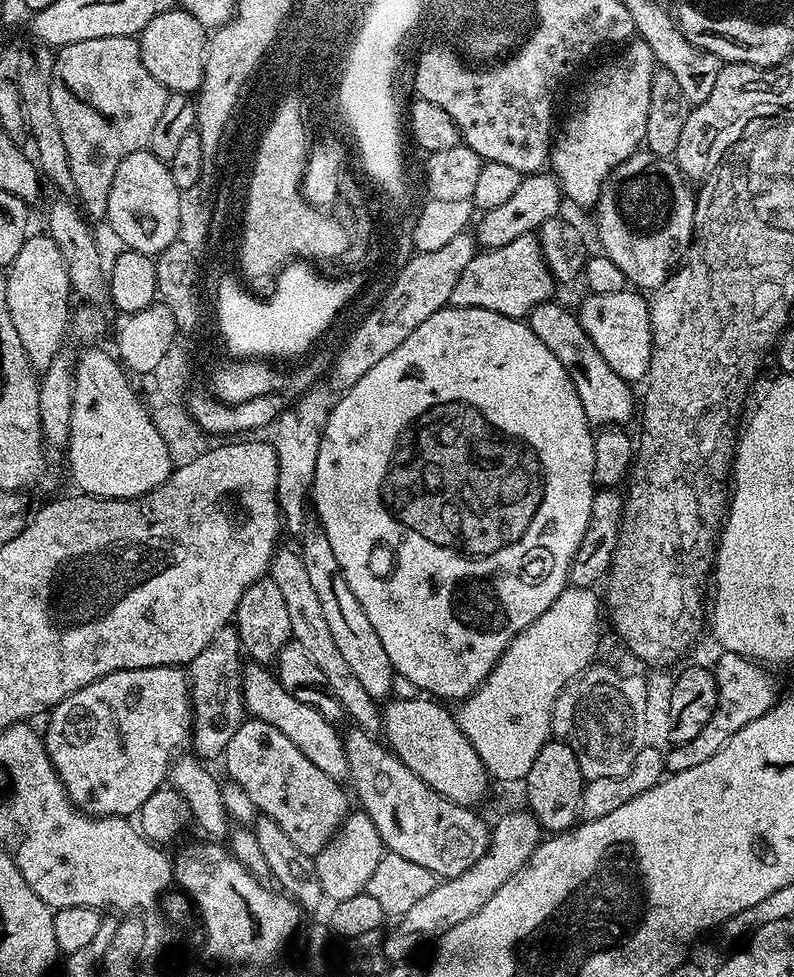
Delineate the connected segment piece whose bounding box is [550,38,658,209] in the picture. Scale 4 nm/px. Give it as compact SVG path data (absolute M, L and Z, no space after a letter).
M636 38L625 43L613 60L608 60L588 81L576 96L576 105L568 112L564 121L559 121L550 153L550 172L560 184L563 199L580 208L591 209L598 202L602 186L608 175L626 158L641 151L646 134L646 114L650 114L650 82L658 67L654 54L646 42Z

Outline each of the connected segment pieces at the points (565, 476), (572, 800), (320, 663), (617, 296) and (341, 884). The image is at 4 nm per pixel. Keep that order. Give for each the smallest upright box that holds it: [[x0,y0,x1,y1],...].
[[310,306,598,702],[526,738,586,833],[266,547,382,733],[578,290,652,382],[314,810,381,902]]

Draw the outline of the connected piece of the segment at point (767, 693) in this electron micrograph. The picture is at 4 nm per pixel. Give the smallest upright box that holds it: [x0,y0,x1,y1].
[666,651,778,773]

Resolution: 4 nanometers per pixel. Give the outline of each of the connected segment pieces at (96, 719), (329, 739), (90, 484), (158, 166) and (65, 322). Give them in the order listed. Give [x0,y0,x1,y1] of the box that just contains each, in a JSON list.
[[42,666,194,818],[244,662,348,782],[66,346,174,500],[106,150,182,258],[6,234,74,374]]

